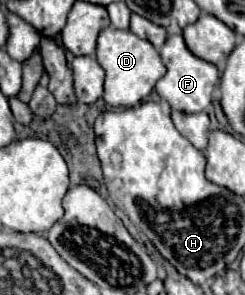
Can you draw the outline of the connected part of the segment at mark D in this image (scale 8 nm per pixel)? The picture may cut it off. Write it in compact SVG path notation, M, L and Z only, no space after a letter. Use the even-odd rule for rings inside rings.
M107 27L99 33L97 61L105 69L103 99L111 107L137 107L141 99L145 99L155 89L155 83L165 75L165 65L159 57L159 51L151 43L139 39L131 31L119 31L115 27Z

